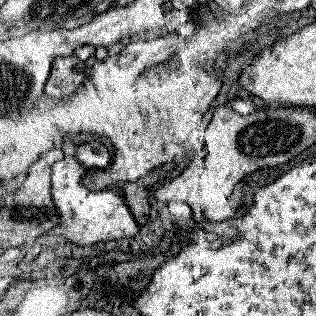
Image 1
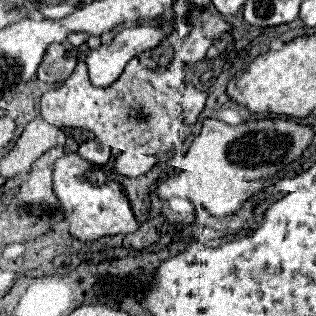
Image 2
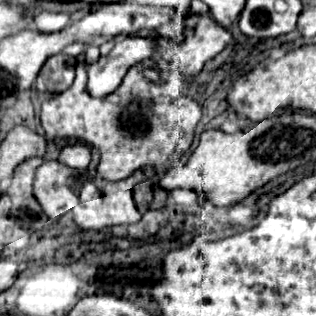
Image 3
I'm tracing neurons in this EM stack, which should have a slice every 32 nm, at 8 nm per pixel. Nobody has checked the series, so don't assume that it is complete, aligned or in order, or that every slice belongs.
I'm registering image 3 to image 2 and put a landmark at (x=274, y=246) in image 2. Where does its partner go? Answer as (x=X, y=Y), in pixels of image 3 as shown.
(x=276, y=237)

